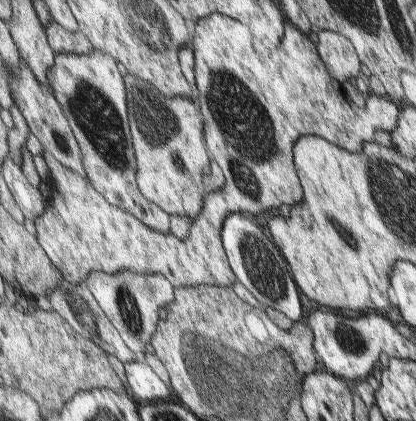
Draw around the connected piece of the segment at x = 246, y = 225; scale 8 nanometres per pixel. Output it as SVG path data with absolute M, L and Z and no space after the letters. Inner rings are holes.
M239 212L228 215L225 220L226 231L222 231L222 239L226 239L226 251L230 251L230 263L234 263L234 271L238 271L237 282L242 283L262 307L276 309L292 322L300 321L302 305L292 275L288 279L289 263L284 261L270 237L264 235L264 231L244 214Z

